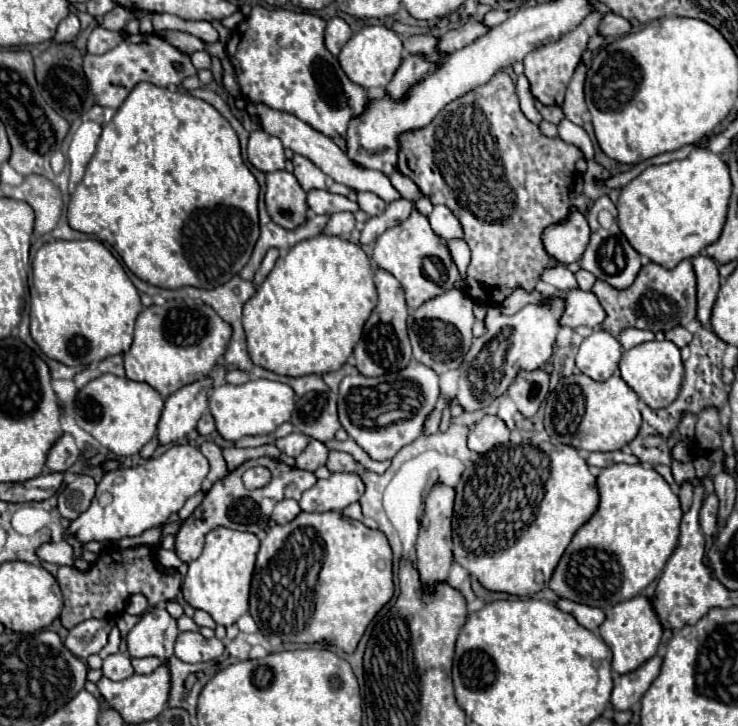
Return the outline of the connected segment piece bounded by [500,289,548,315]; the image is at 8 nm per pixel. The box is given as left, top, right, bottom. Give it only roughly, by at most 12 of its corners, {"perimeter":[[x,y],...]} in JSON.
{"perimeter":[[514,289],[502,301],[502,313],[514,315],[522,305],[546,301],[540,291]]}

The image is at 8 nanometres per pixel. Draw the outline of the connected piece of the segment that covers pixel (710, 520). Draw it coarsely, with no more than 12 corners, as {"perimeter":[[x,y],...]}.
{"perimeter":[[710,493],[702,501],[700,527],[714,537],[718,497]]}

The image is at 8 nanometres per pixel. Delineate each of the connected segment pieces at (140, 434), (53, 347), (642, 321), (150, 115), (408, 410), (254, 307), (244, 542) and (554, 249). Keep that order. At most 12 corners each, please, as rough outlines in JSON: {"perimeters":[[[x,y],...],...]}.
{"perimeters":[[[116,375],[76,395],[76,423],[118,457],[156,435],[164,399]],[[98,239],[32,261],[30,333],[88,367],[130,349],[142,303]],[[648,263],[634,285],[596,279],[614,337],[656,333],[696,319],[696,275]],[[138,83],[68,205],[138,279],[246,267],[260,185],[236,131]],[[418,361],[342,379],[340,423],[372,459],[422,435],[438,375]],[[300,241],[244,305],[254,365],[338,371],[374,305],[360,245]],[[206,535],[182,595],[218,625],[248,611],[258,537]],[[572,205],[562,225],[542,233],[558,263],[582,257],[590,239],[584,215]]]}

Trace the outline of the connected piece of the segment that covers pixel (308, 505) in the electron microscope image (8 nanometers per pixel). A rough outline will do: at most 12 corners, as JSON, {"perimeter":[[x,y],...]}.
{"perimeter":[[332,473],[302,493],[308,513],[342,511],[364,493],[356,473]]}

